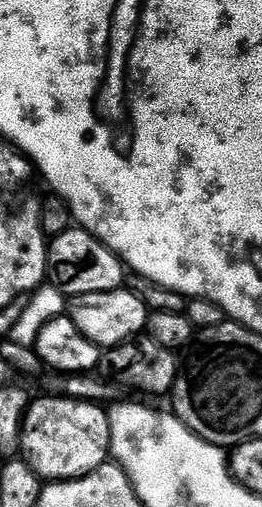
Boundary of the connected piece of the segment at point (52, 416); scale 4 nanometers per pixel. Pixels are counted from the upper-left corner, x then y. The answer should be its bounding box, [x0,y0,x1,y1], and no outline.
[20,395,112,481]

